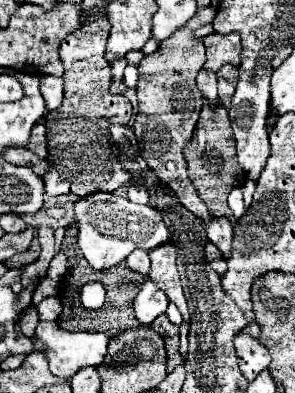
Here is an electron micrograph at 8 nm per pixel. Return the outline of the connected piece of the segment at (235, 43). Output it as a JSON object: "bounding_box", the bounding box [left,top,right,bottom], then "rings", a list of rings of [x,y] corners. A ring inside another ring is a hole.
{"bounding_box":[203,32,241,72],"rings":[[[237,32],[231,34],[209,34],[203,38],[207,48],[207,60],[203,64],[205,70],[217,72],[223,64],[239,66],[239,54],[241,54],[241,40]]]}

